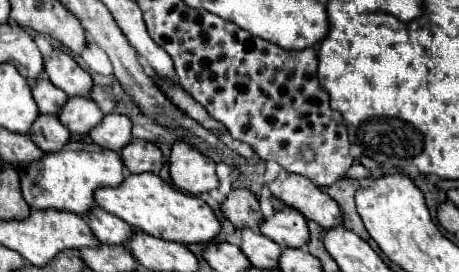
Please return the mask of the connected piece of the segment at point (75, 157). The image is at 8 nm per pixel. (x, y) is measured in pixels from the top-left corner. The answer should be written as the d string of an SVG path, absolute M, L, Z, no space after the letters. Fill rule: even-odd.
M69 142L63 150L45 152L43 158L23 164L19 168L19 176L21 176L21 194L31 208L35 210L57 208L85 216L85 212L93 206L95 188L119 186L119 182L125 178L125 168L121 156L113 150L103 148L93 152L85 148L85 144Z

